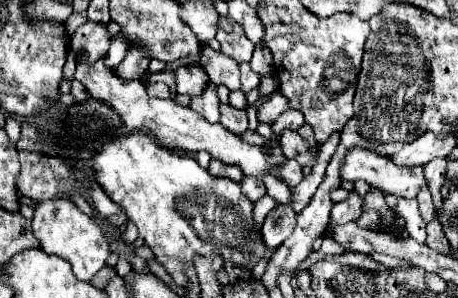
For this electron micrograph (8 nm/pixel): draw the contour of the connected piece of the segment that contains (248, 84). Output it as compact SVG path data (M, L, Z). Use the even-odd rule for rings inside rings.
M243 63L243 65L241 65L241 91L243 91L245 95L259 85L259 79L261 79L261 77L251 71L249 63Z

